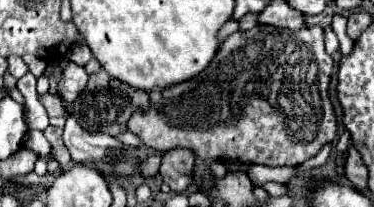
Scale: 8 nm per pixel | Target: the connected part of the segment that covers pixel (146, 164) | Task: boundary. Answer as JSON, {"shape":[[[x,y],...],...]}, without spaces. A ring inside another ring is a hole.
{"shape":[[[149,154],[149,156],[145,156],[143,160],[141,160],[141,176],[143,178],[153,178],[157,172],[159,172],[159,160],[161,160],[161,156],[159,154]]]}

